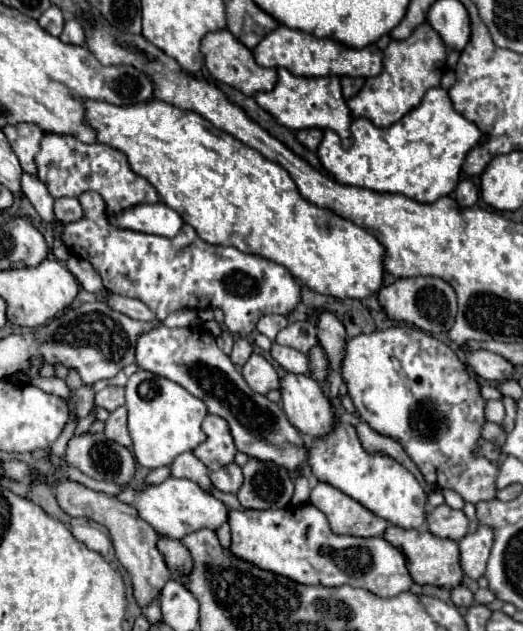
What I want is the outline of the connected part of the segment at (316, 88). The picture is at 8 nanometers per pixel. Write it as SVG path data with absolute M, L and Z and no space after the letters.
M278 68L278 84L270 92L258 92L256 102L260 108L270 112L282 126L290 130L304 130L304 128L322 128L334 130L338 134L346 134L352 122L350 110L342 98L340 78L338 76L324 76L324 78L306 78L294 76L286 68Z

